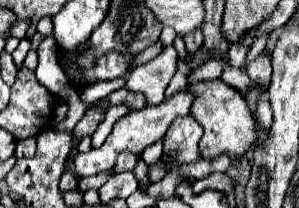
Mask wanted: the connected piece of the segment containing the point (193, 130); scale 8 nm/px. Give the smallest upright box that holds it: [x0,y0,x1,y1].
[163,114,203,172]

